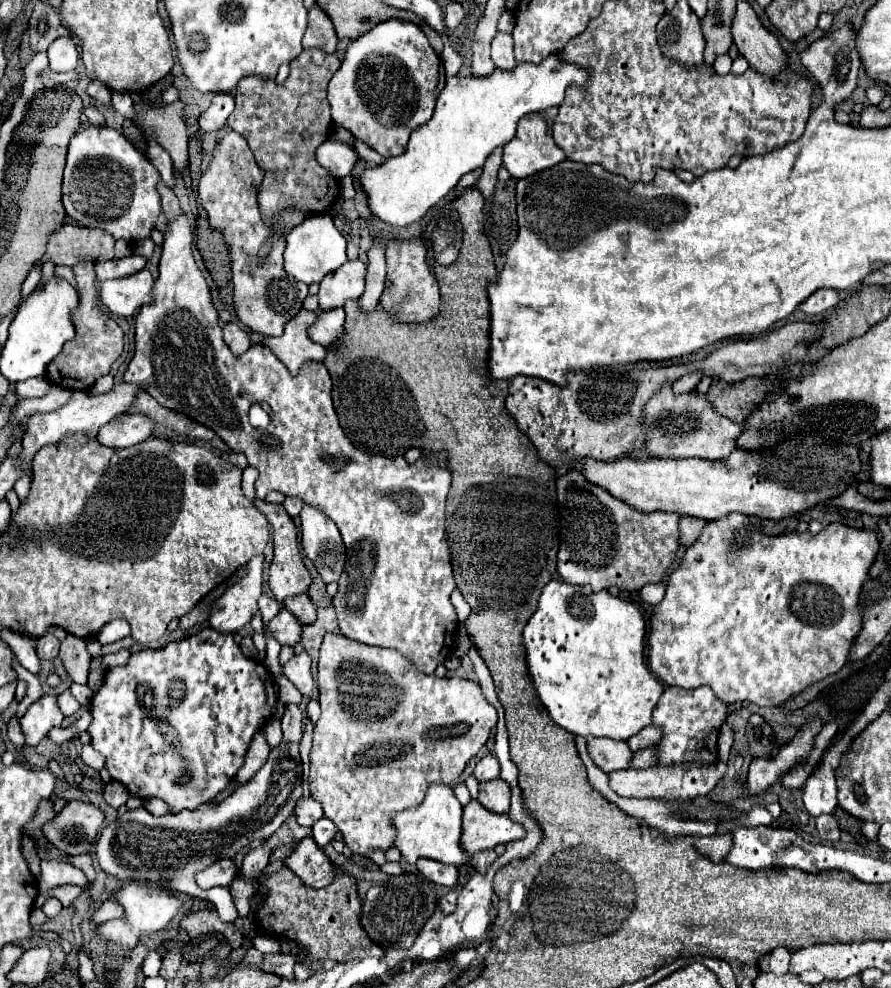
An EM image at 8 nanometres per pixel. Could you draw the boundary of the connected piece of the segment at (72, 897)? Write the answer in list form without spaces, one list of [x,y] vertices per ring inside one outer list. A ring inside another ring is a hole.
[[[56,887],[56,889],[52,889],[52,891],[46,894],[46,898],[56,897],[56,899],[62,903],[62,907],[68,909],[68,907],[72,907],[72,903],[74,903],[82,893],[84,893],[82,887]]]

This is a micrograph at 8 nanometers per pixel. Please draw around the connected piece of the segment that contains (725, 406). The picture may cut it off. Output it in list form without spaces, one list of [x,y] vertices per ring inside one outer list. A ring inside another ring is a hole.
[[[750,377],[738,383],[724,383],[722,379],[714,379],[706,397],[710,403],[714,403],[714,409],[720,415],[742,423],[760,403],[760,399],[764,399],[770,387],[772,383],[766,377]]]

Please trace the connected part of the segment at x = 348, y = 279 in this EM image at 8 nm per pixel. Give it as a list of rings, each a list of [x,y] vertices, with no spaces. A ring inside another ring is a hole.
[[[360,259],[346,261],[320,281],[320,309],[342,307],[346,299],[360,299],[364,293],[366,263]]]

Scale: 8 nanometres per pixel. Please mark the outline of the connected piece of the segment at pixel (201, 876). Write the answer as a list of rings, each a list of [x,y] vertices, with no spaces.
[[[220,859],[220,861],[212,863],[212,867],[200,871],[196,875],[196,883],[200,889],[228,887],[236,875],[238,875],[238,865],[232,859]]]

